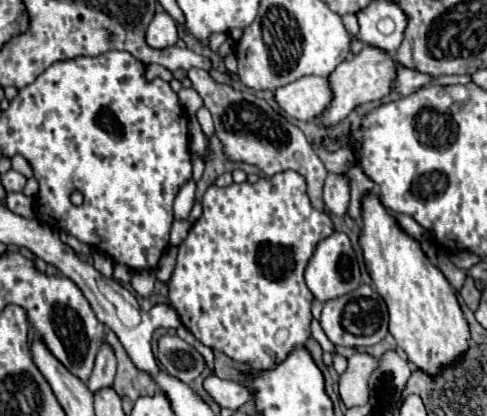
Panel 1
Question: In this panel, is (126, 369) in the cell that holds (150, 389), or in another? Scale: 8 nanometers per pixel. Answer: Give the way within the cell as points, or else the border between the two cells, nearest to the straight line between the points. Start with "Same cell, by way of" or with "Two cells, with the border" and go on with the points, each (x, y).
Same cell, by way of (136, 384)

